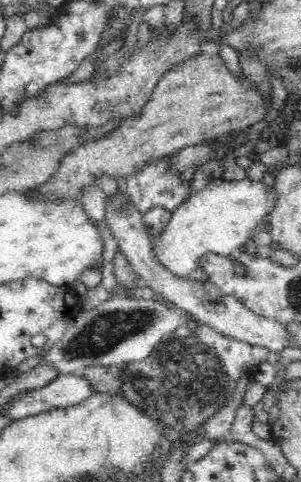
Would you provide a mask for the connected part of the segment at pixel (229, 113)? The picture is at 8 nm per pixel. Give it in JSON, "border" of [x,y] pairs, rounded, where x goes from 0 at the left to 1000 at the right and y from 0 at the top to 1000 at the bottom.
{"border":[[[718,100],[688,102],[658,118],[628,122],[621,129],[571,137],[538,162],[518,172],[505,195],[472,218],[465,232],[445,241],[425,241],[402,249],[399,257],[372,272],[359,272],[339,284],[296,288],[246,307],[236,307],[203,330],[199,344],[183,363],[163,376],[103,392],[103,398],[140,398],[136,407],[156,415],[206,415],[206,411],[272,413],[272,394],[286,386],[306,386],[339,365],[359,369],[432,369],[458,353],[472,353],[492,336],[532,332],[545,324],[565,324],[621,303],[645,303],[658,297],[684,297],[701,288],[721,288],[741,278],[804,274],[870,249],[897,222],[874,214],[864,193],[837,178],[837,166],[804,154],[787,162],[771,154]]]}

